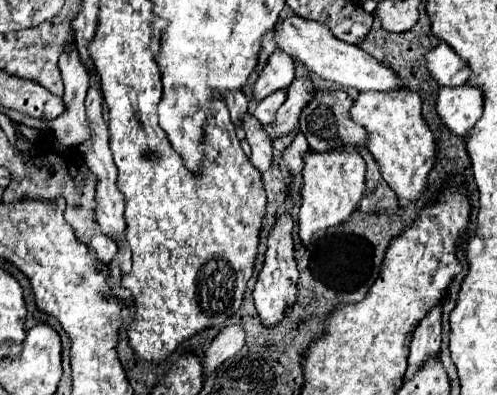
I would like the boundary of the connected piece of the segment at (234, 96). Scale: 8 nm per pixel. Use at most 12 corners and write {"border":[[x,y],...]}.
{"border":[[241,91],[227,93],[231,121],[239,127],[249,113],[249,101]]}

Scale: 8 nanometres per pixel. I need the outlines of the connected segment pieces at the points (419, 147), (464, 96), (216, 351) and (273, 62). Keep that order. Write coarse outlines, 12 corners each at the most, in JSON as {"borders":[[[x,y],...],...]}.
{"borders":[[[411,89],[359,93],[351,119],[407,207],[427,191],[435,135]],[[443,87],[437,113],[455,135],[481,117],[481,91]],[[239,323],[223,327],[205,351],[205,371],[245,345]],[[275,49],[253,93],[261,101],[287,89],[295,79],[295,61]]]}

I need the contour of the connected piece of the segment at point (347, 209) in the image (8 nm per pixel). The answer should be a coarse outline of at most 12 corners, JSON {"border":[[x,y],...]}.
{"border":[[355,149],[305,155],[299,237],[345,223],[365,193]]}

